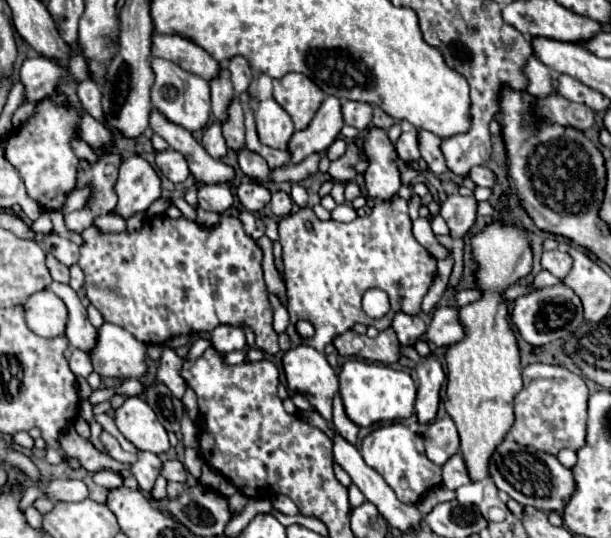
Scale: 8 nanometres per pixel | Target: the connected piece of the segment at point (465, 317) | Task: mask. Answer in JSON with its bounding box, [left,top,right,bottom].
[443,194,532,480]

